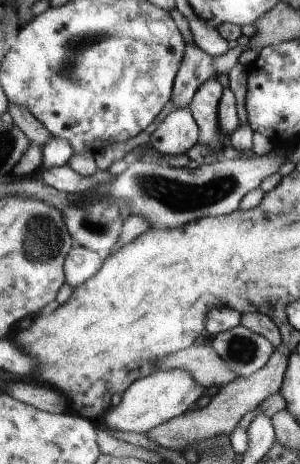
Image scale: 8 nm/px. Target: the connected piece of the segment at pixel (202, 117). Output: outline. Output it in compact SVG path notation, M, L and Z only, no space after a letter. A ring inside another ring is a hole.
M216 77L204 82L189 103L201 129L200 144L207 145L214 152L228 146L230 136L221 130L219 109L225 88Z

